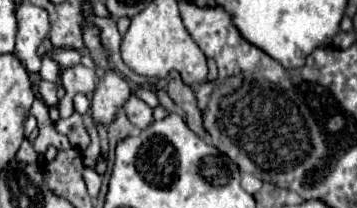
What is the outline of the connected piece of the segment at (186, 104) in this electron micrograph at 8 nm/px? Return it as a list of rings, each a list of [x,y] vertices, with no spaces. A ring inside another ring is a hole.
[[[171,72],[169,74],[169,88],[167,88],[167,94],[173,98],[173,102],[185,112],[187,116],[187,124],[189,128],[199,134],[201,138],[207,136],[207,130],[203,126],[203,114],[197,106],[197,98],[195,98],[195,90],[191,86],[187,86],[181,76],[177,72]]]

